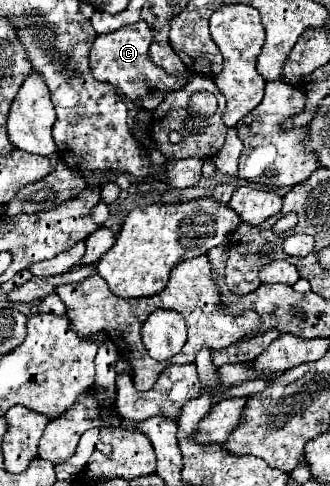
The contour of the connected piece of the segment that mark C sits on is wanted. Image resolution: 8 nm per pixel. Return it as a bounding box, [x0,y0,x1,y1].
[89,20,185,110]

